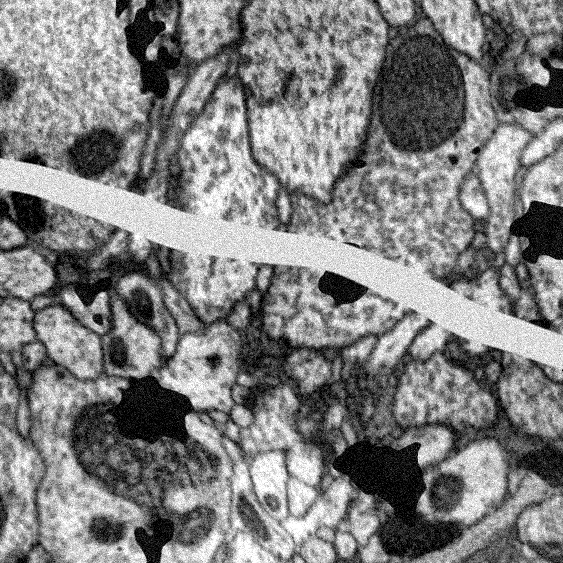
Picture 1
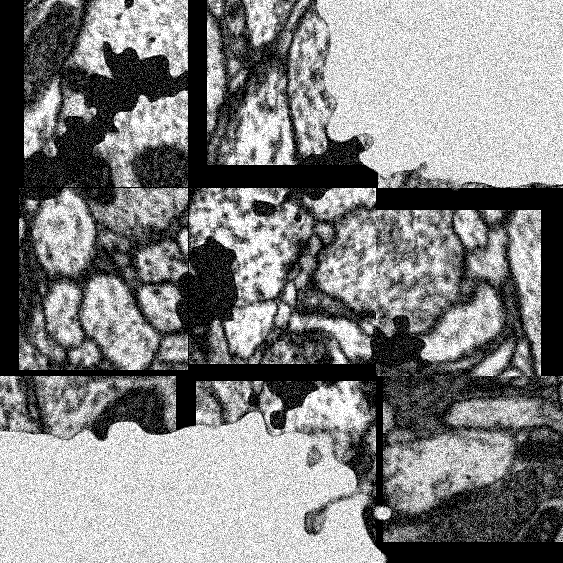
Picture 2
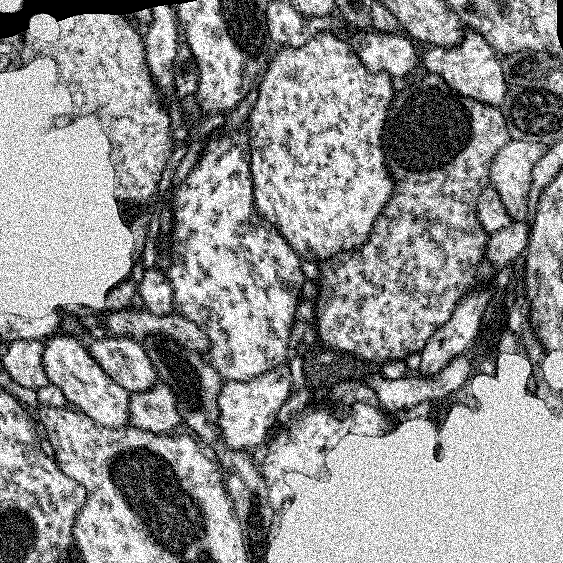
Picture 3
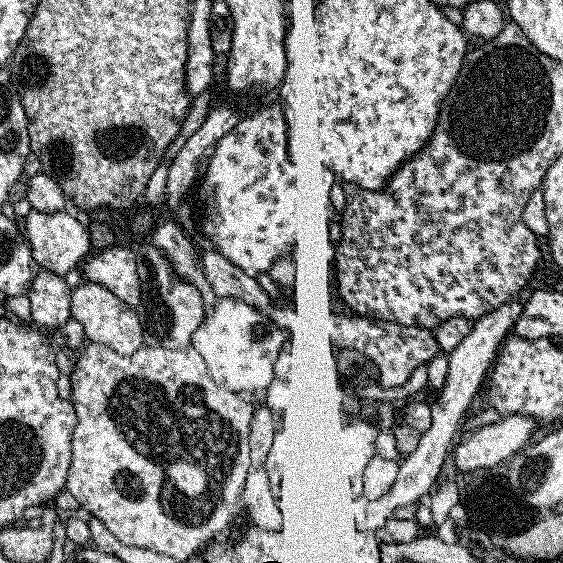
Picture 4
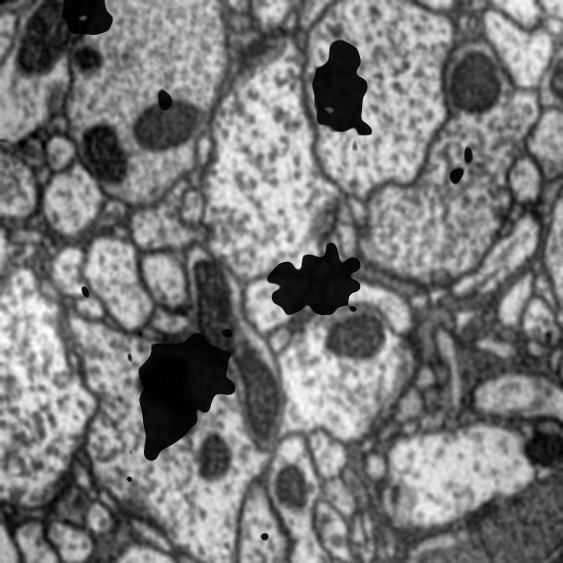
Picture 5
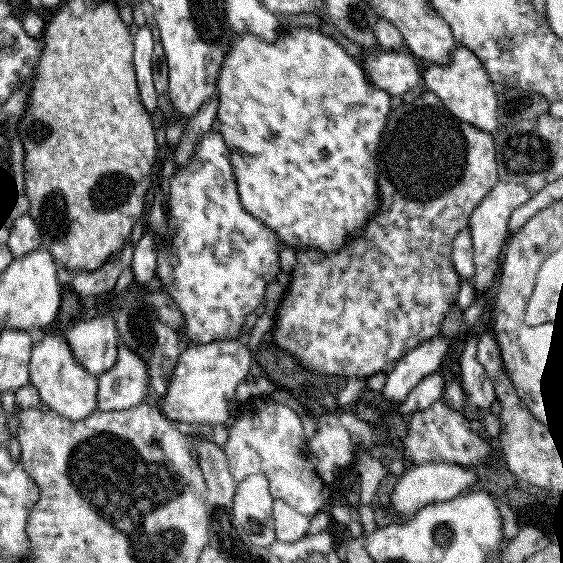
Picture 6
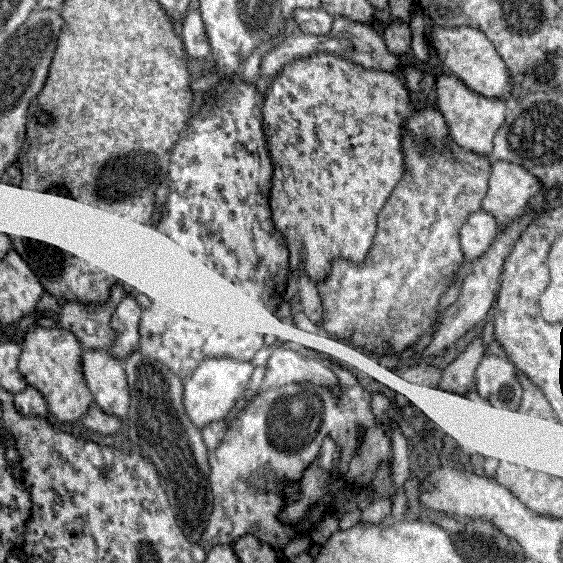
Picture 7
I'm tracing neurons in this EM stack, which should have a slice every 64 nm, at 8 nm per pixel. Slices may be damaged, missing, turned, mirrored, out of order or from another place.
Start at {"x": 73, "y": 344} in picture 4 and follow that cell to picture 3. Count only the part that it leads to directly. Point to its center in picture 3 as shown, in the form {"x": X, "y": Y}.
{"x": 54, "y": 396}

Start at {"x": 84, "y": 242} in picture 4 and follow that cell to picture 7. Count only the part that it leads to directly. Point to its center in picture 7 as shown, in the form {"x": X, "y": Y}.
{"x": 9, "y": 289}

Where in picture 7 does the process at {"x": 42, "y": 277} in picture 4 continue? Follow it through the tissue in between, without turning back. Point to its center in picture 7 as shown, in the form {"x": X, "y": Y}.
{"x": 3, "y": 371}

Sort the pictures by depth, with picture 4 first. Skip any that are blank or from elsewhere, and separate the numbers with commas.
4, 1, 6, 3, 2, 5, 7

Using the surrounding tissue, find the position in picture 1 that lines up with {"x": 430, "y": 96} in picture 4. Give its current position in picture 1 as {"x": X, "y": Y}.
{"x": 360, "y": 79}

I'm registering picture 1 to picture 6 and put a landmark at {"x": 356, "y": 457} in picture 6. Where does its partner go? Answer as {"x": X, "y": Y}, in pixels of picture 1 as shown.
{"x": 352, "y": 422}

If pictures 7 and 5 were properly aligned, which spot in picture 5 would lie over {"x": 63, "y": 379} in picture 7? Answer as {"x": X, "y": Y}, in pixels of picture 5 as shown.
{"x": 127, "y": 285}

